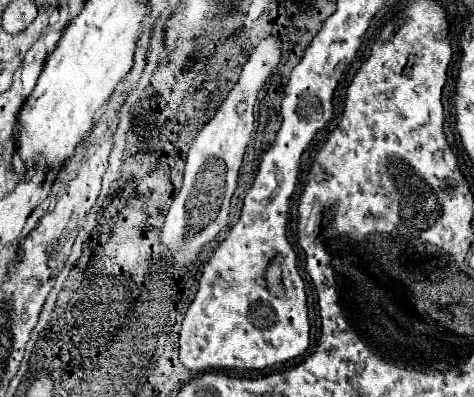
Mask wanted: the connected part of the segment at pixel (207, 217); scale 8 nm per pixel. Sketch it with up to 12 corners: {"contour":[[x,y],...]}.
{"contour":[[264,39],[188,151],[160,229],[188,271],[228,225],[254,101],[280,63]]}

